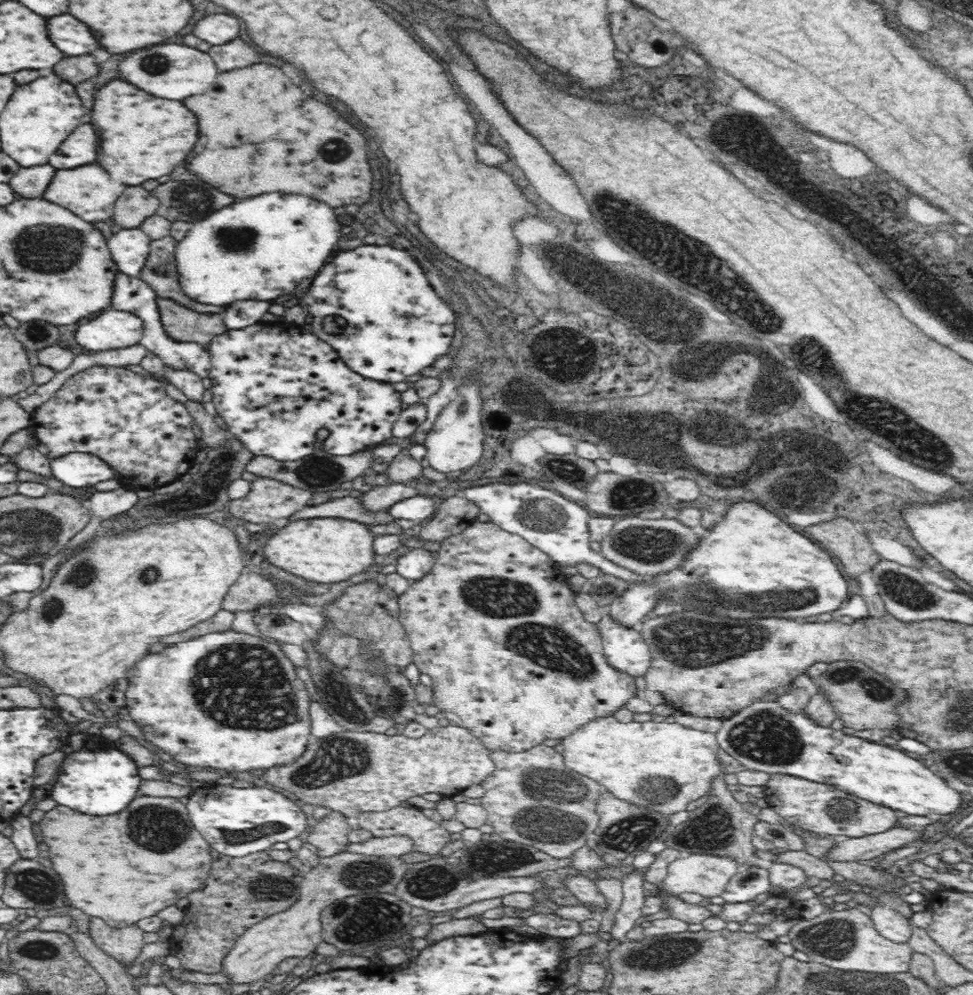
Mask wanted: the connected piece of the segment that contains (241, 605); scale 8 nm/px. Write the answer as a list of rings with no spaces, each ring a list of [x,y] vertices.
[[[247,570],[243,572],[238,580],[229,588],[224,597],[222,608],[230,612],[246,610],[251,612],[264,604],[278,598],[278,592],[272,582],[268,582],[259,571]]]

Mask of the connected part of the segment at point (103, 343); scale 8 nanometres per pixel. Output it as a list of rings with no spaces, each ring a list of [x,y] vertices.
[[[106,310],[94,320],[78,326],[76,340],[86,351],[116,350],[138,344],[142,338],[142,320],[130,312]]]

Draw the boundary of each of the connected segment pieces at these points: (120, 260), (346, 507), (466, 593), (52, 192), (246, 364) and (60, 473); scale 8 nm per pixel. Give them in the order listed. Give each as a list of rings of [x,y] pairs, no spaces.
[[[120,229],[108,242],[112,258],[122,273],[139,277],[150,252],[151,238],[142,230]]]
[[[350,496],[330,500],[318,506],[306,506],[291,516],[290,520],[298,520],[298,518],[344,518],[344,520],[354,520],[368,525],[386,525],[396,520],[388,512],[372,512],[364,509],[360,501]]]
[[[490,520],[475,522],[459,534],[444,539],[437,551],[438,557],[432,570],[420,580],[413,581],[399,596],[399,621],[411,642],[413,662],[421,674],[432,679],[434,704],[450,725],[470,730],[491,751],[525,751],[550,738],[569,737],[574,730],[596,718],[613,716],[630,698],[639,696],[635,677],[610,666],[603,651],[597,623],[588,622],[583,617],[575,603],[575,592],[568,588],[567,578],[558,568],[557,562],[552,561],[545,552],[532,546],[526,539],[502,530]]]
[[[94,164],[94,166],[82,166],[82,170],[56,170],[54,182],[50,182],[50,186],[44,192],[44,198],[66,206],[70,212],[78,214],[80,218],[84,218],[86,222],[100,222],[112,216],[112,208],[114,202],[124,194],[126,186],[120,182],[114,182],[108,172]]]
[[[278,324],[270,326],[248,326],[244,330],[228,330],[224,334],[220,334],[218,338],[214,338],[214,342],[210,342],[210,356],[211,356],[211,369],[209,372],[209,378],[212,380],[212,403],[218,411],[218,415],[224,419],[224,423],[228,426],[226,429],[228,433],[238,439],[240,443],[244,444],[244,447],[254,456],[270,456],[275,460],[280,461],[294,461],[304,458],[304,456],[310,456],[316,448],[314,448],[314,442],[320,436],[320,430],[328,430],[328,436],[322,440],[322,446],[324,452],[332,454],[334,456],[343,456],[355,454],[356,452],[366,451],[366,448],[372,448],[374,444],[380,444],[384,440],[388,440],[392,434],[394,422],[397,422],[400,413],[400,406],[402,406],[402,400],[400,400],[400,392],[396,392],[388,382],[366,382],[366,378],[362,378],[360,374],[352,372],[342,360],[340,356],[336,354],[336,350],[322,342],[320,338],[316,338],[314,334],[302,330],[302,328],[280,328]]]
[[[71,453],[50,462],[52,476],[72,488],[86,488],[97,482],[114,478],[114,470],[95,455]]]

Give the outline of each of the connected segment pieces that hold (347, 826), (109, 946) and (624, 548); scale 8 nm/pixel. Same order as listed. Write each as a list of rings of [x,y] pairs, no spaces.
[[[330,811],[328,814],[316,821],[306,838],[306,842],[314,844],[318,849],[318,856],[326,857],[347,850],[349,832],[354,822],[346,819],[342,813]]]
[[[101,918],[89,919],[87,936],[104,953],[116,959],[124,968],[134,964],[145,946],[143,931],[136,924],[110,926]]]
[[[639,516],[617,518],[612,532],[601,540],[603,558],[638,575],[656,576],[668,572],[682,564],[689,549],[696,545],[704,530],[701,526],[692,527],[680,521],[661,517],[642,519]]]

